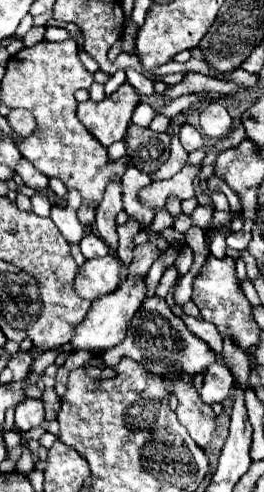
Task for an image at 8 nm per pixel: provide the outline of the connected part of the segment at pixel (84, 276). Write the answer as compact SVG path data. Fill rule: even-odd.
M114 254L86 260L74 278L74 290L80 298L96 300L110 294L122 282L122 266Z

